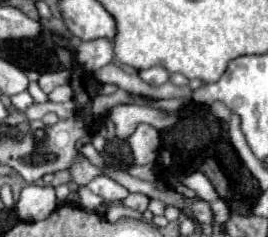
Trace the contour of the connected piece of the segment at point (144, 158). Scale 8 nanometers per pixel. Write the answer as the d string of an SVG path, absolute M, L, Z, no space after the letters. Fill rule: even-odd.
M140 125L134 135L128 139L132 153L134 153L134 163L136 165L148 165L154 161L156 151L160 147L160 139L158 139L158 129L154 129L152 125Z

